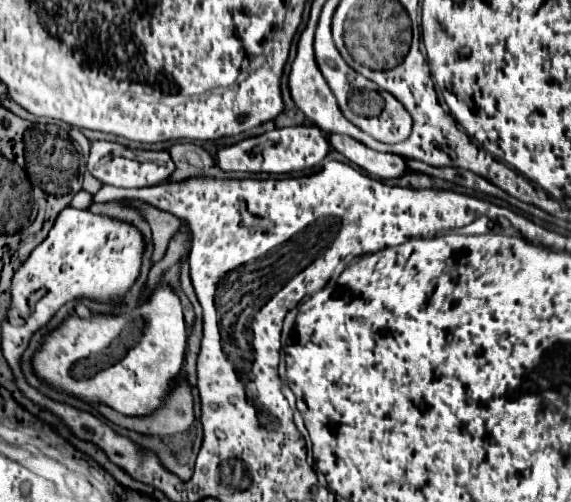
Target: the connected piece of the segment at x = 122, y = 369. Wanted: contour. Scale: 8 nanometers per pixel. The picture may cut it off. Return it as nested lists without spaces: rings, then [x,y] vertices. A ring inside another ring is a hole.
[[[157,286],[153,290],[153,296],[145,302],[141,302],[141,306],[137,306],[135,310],[127,312],[127,314],[119,314],[119,316],[93,316],[91,320],[83,320],[79,316],[71,316],[67,318],[57,330],[51,332],[51,336],[43,342],[43,348],[33,356],[33,368],[37,372],[37,376],[41,376],[43,380],[47,380],[51,386],[59,388],[59,390],[65,390],[69,394],[75,394],[91,404],[97,404],[97,402],[103,402],[111,408],[115,408],[117,412],[121,414],[127,414],[127,416],[141,416],[141,414],[149,414],[153,410],[159,408],[171,380],[179,374],[181,370],[181,364],[183,364],[183,358],[185,358],[185,348],[187,348],[187,328],[185,328],[185,320],[183,320],[183,312],[181,312],[181,302],[179,302],[179,296],[169,288],[169,286]]]

